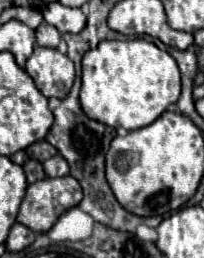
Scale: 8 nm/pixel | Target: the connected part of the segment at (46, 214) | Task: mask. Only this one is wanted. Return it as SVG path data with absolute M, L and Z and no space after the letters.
M72 176L44 178L30 184L16 220L36 234L48 232L58 220L60 212L66 212L66 208L58 202L58 196L62 192L70 192L74 196L74 204L82 200L82 188Z

